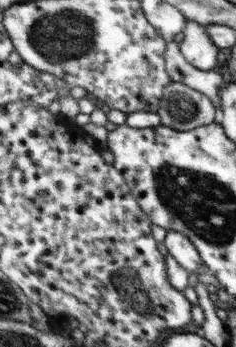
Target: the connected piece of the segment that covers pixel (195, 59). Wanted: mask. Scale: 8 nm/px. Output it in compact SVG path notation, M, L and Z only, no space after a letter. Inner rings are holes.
M186 18L186 25L182 32L185 36L178 45L186 61L197 69L212 70L217 64L219 48L210 41L204 25Z

